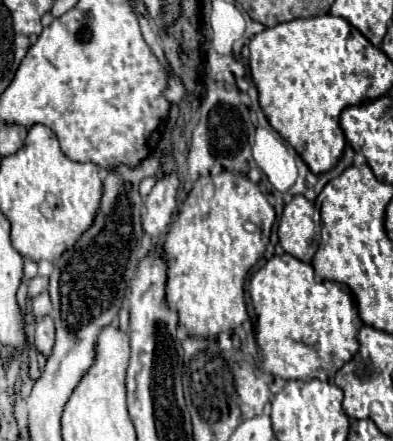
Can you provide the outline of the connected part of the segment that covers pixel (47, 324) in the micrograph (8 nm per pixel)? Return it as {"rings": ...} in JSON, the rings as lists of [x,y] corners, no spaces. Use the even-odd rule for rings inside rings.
{"rings":[[[43,316],[37,322],[37,330],[35,330],[35,346],[39,352],[43,352],[45,356],[49,356],[49,352],[53,350],[53,342],[55,342],[55,328],[53,328],[53,318],[51,316]]]}

